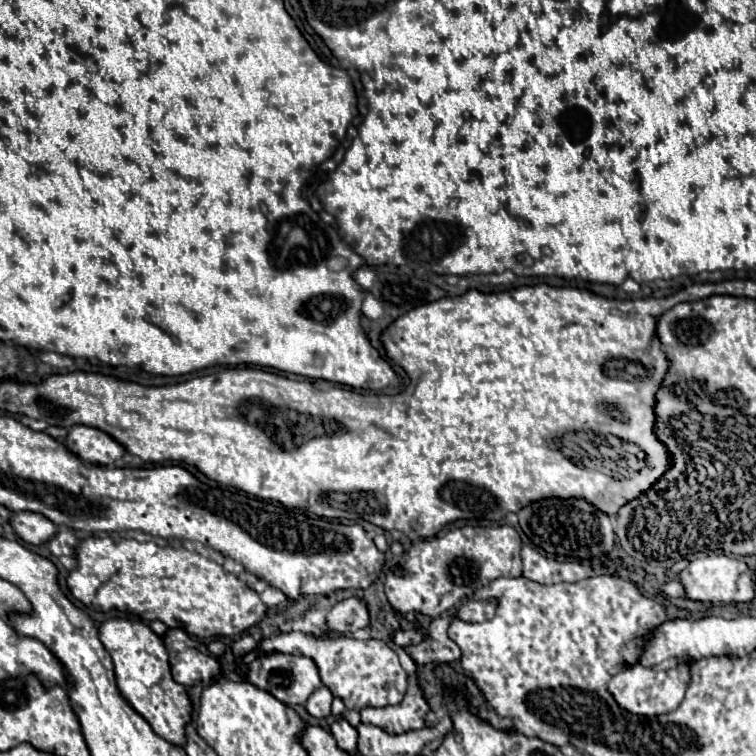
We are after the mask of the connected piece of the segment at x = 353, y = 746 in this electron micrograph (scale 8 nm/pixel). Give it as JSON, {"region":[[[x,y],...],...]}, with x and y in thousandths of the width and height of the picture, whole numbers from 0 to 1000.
{"region":[[[448,951],[438,959],[438,972],[446,980],[446,988],[454,991],[456,996],[467,999],[472,993],[472,980],[475,980],[475,970],[470,962],[464,962],[456,951]]]}

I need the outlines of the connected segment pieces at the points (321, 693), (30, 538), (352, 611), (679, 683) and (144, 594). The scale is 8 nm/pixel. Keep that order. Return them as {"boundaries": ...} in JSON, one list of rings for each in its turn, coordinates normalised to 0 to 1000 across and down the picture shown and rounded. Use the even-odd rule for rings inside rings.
{"boundaries":[[[[422,909],[409,925],[406,925],[406,943],[419,948],[419,951],[427,951],[427,948],[435,948],[438,946],[438,927],[440,927],[440,919],[433,909]]],[[[41,676],[17,679],[15,694],[22,702],[22,708],[33,718],[41,718],[41,721],[57,721],[67,716],[78,700],[67,687],[57,684],[54,679],[41,679]]],[[[464,790],[464,792],[454,792],[446,800],[440,800],[440,806],[433,811],[433,829],[440,837],[451,837],[451,840],[462,840],[470,832],[480,832],[488,827],[488,811],[485,803]]],[[[898,877],[893,885],[882,885],[882,888],[837,880],[837,882],[827,885],[824,890],[816,890],[806,901],[806,911],[808,911],[813,927],[824,938],[843,943],[843,946],[861,948],[861,946],[874,946],[874,943],[885,943],[885,940],[896,938],[898,930],[903,927],[911,901],[914,901],[914,877]]],[[[118,710],[110,716],[102,731],[104,753],[97,755],[89,766],[89,774],[99,792],[112,798],[115,803],[134,808],[157,806],[171,808],[192,821],[210,819],[221,829],[237,827],[247,832],[247,837],[258,843],[316,843],[321,835],[345,824],[353,813],[356,803],[345,795],[343,784],[337,784],[324,769],[319,769],[311,758],[300,758],[284,742],[263,734],[261,729],[250,729],[245,724],[213,724],[208,718],[184,718],[179,713],[163,710]]]]}

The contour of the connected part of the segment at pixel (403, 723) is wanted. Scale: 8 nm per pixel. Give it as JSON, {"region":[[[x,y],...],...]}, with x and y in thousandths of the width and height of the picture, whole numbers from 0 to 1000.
{"region":[[[541,896],[541,909],[528,933],[520,935],[485,935],[478,938],[478,956],[499,959],[515,972],[530,972],[546,964],[562,962],[562,946],[567,943],[567,927],[560,922],[554,896]]]}

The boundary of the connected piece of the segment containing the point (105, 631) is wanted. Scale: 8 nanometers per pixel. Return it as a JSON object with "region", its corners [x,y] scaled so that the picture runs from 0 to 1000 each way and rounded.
{"region":[[[147,816],[134,824],[131,845],[149,872],[155,909],[163,925],[200,959],[208,972],[229,985],[242,985],[242,959],[247,959],[255,943],[253,925],[247,922],[247,909],[237,906],[226,893],[221,858],[213,843],[187,821]]]}

